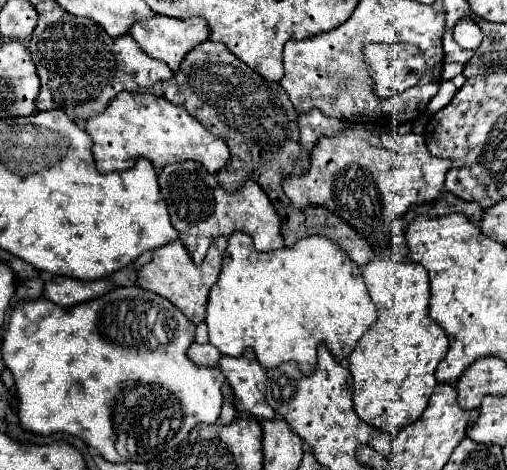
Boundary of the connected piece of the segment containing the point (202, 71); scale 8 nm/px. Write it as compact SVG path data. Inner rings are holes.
M205 41L183 59L173 79L163 81L163 93L167 101L183 105L207 131L227 143L231 163L217 173L217 181L225 191L239 191L247 179L259 183L283 221L285 247L293 247L301 237L323 235L335 241L359 267L373 259L373 247L337 215L327 209L297 209L283 193L281 179L285 175L305 175L309 171L309 153L299 143L299 113L279 83L265 81L221 43Z

